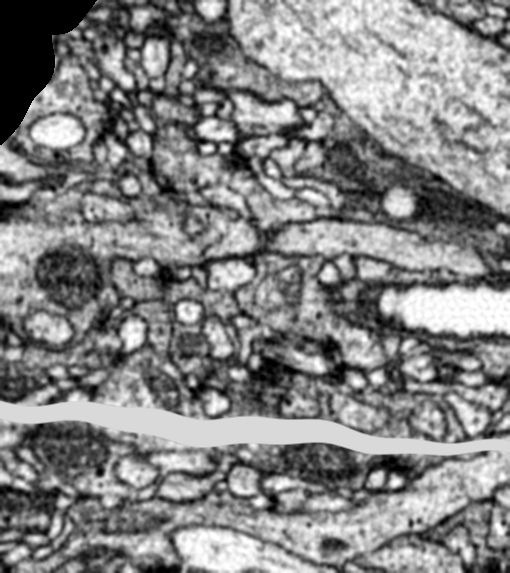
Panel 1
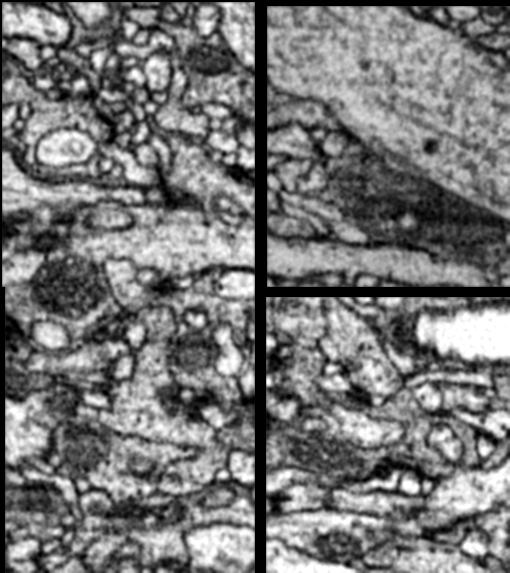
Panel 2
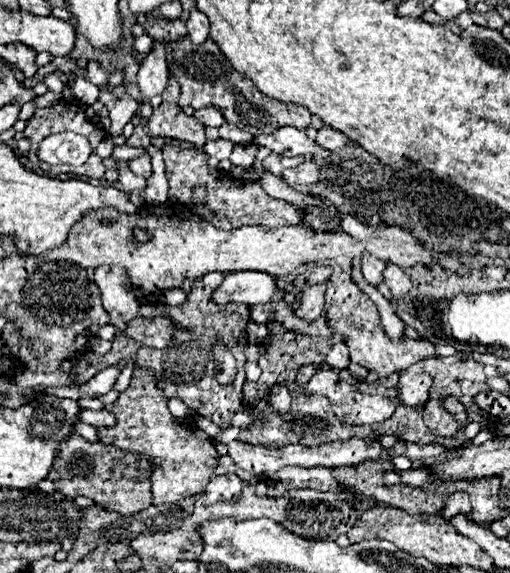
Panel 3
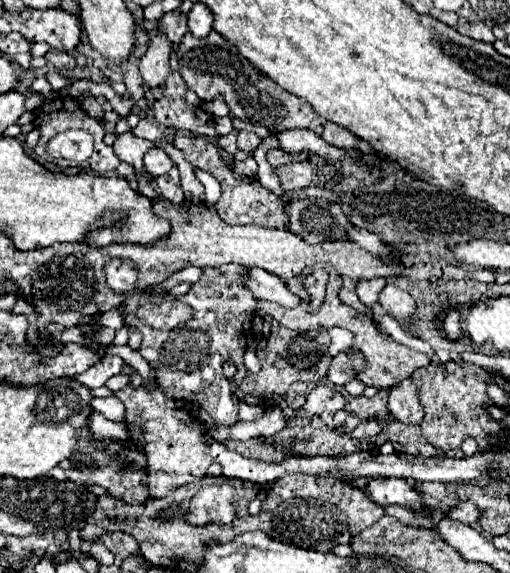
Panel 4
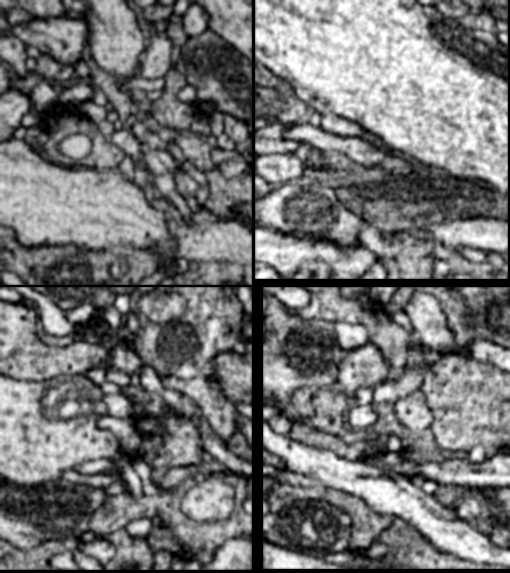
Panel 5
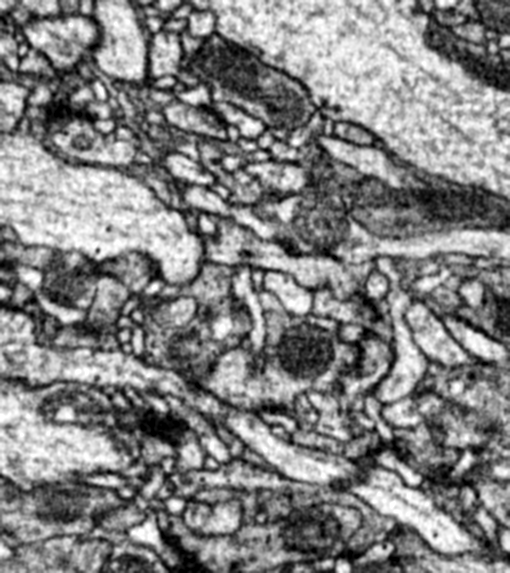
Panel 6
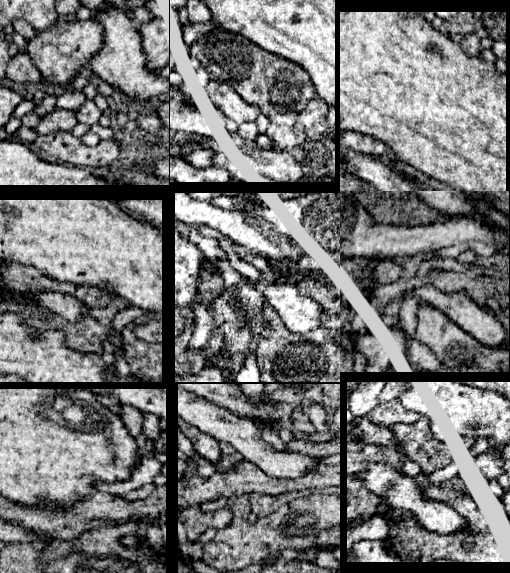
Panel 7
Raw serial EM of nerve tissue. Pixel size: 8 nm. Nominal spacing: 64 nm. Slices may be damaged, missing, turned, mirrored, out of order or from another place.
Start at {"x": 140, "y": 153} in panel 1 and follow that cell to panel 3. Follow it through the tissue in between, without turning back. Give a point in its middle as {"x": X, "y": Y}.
{"x": 142, "y": 165}

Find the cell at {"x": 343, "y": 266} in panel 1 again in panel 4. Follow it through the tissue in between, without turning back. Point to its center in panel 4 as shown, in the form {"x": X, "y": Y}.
{"x": 368, "y": 291}

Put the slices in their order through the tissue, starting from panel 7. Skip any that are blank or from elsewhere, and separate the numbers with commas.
7, 6, 5, 4, 3, 2, 1

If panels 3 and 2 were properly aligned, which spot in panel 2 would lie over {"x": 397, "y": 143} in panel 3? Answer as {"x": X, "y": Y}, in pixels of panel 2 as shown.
{"x": 410, "y": 144}

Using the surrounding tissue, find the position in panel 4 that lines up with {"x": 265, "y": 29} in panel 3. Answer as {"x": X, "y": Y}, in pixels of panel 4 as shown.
{"x": 274, "y": 18}

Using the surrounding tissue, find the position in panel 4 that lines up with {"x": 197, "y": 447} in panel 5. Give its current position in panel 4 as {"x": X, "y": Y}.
{"x": 200, "y": 455}

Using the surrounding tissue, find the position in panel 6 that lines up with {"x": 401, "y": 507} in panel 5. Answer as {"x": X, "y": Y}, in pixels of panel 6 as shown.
{"x": 400, "y": 507}

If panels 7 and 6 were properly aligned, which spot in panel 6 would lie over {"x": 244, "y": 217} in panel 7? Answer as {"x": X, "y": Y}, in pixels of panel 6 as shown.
{"x": 249, "y": 208}

